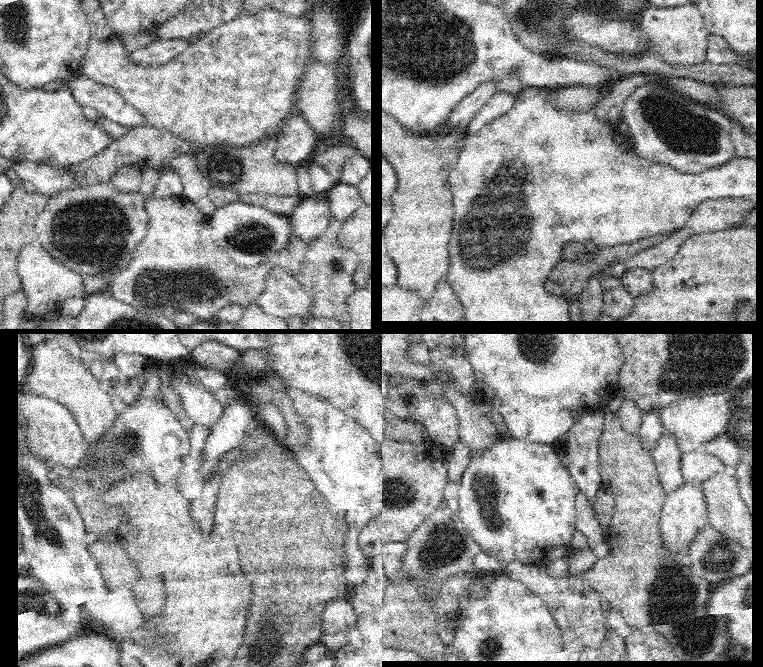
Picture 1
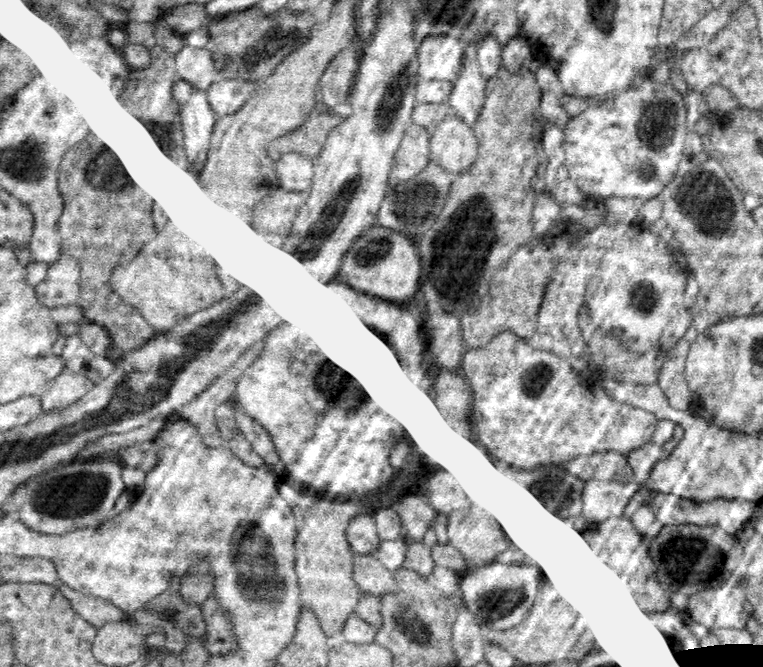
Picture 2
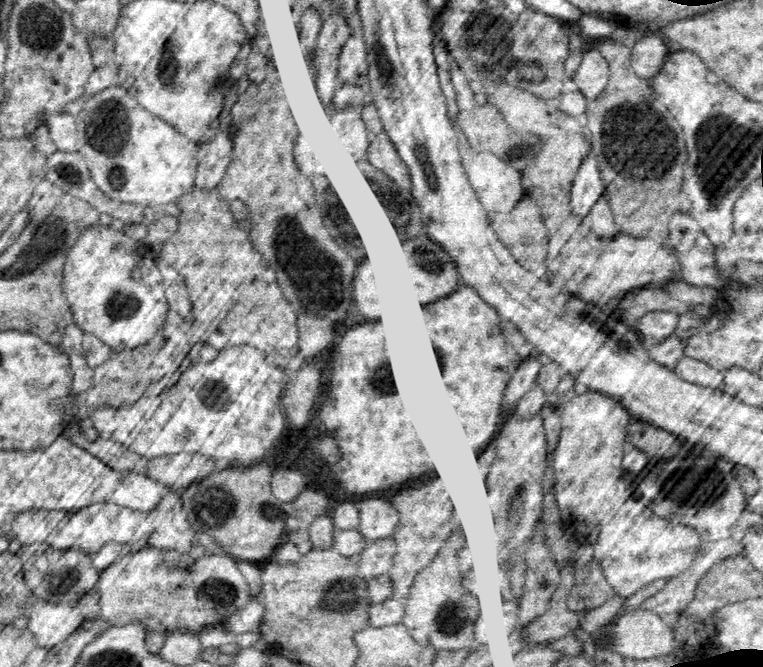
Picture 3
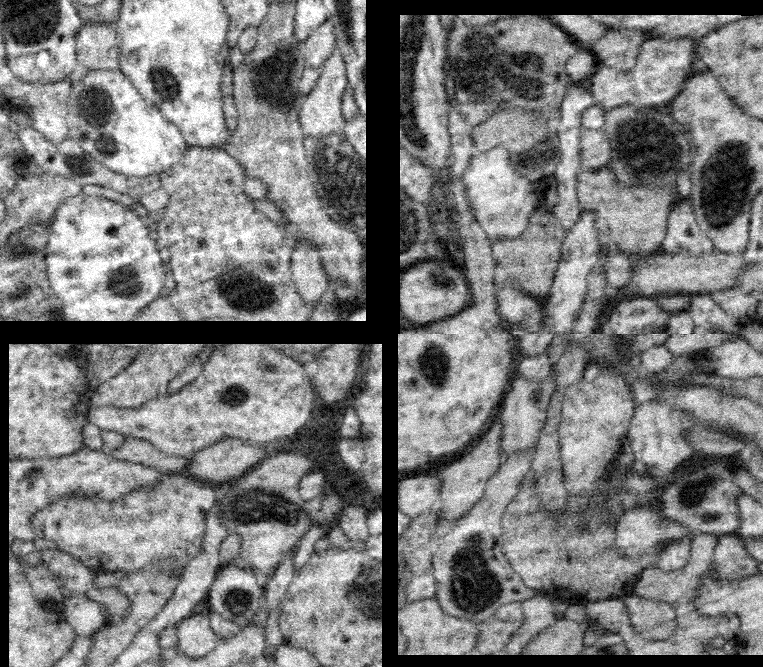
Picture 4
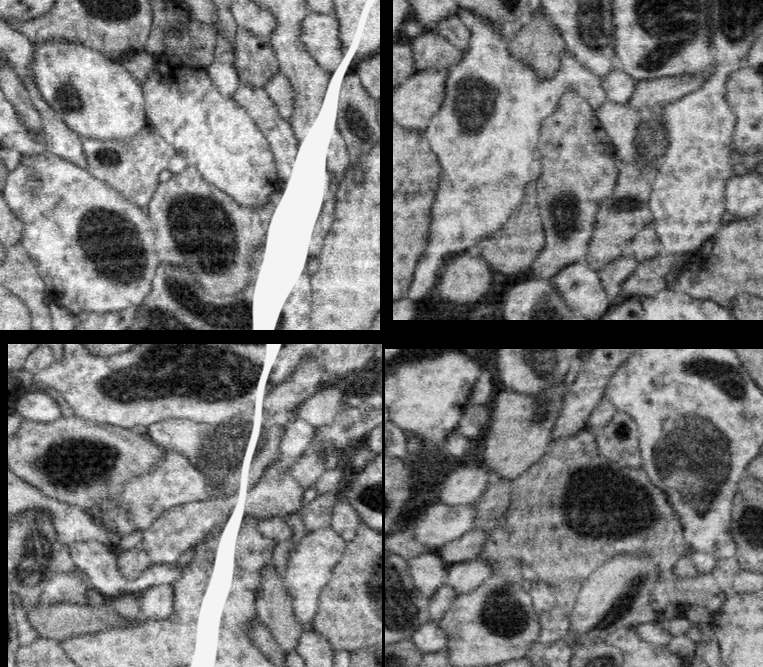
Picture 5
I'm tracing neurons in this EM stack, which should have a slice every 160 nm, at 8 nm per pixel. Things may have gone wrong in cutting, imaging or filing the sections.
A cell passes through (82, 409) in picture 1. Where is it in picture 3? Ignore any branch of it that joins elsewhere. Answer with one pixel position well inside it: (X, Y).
(599, 272)

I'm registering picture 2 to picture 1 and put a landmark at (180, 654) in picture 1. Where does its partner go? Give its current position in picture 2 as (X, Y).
(212, 339)

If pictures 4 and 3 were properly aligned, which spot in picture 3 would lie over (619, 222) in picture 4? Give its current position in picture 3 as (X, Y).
(610, 205)

